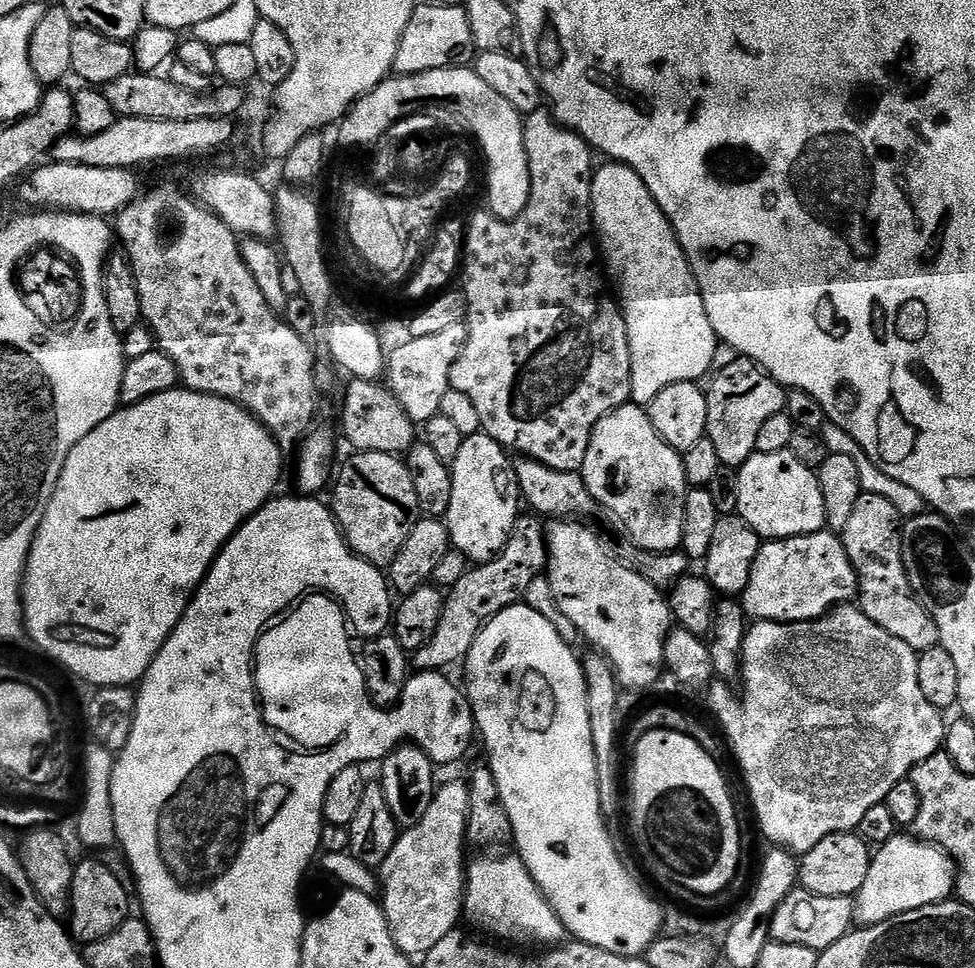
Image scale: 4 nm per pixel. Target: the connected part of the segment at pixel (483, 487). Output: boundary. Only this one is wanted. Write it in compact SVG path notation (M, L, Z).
M481 430L464 437L462 451L450 467L452 489L446 523L452 548L461 552L469 565L485 564L502 554L522 515L522 497L513 457L498 441Z

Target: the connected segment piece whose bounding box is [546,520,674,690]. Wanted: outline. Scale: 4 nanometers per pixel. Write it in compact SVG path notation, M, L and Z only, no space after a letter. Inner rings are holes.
M557 520L547 529L546 535L548 538L548 567L546 575L550 582L550 590L554 590L554 598L558 602L558 610L562 610L562 614L566 614L566 618L570 618L570 622L574 622L577 633L581 637L584 636L592 643L591 647L599 652L601 656L605 656L610 663L612 669L616 672L616 678L620 681L621 689L628 688L648 688L660 676L660 671L665 671L664 663L664 643L668 640L668 634L674 627L672 611L668 608L668 601L665 593L654 587L646 578L642 578L642 574L638 574L631 566L624 563L623 560L617 560L611 552L608 551L608 545L602 539L599 531L593 530L589 525L575 520Z

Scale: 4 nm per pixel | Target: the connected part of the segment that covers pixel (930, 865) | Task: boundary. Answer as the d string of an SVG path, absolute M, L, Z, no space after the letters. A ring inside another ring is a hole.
M898 834L875 849L870 874L866 874L858 896L861 901L880 904L884 914L912 912L928 904L945 903L953 895L957 875L958 869L951 856L935 844L925 844L911 834Z

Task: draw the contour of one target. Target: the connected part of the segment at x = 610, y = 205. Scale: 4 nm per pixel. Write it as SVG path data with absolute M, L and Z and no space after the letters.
M609 162L594 172L592 222L628 327L632 400L647 406L666 386L687 380L699 382L709 375L718 343L716 331L706 318L698 282L666 214L633 168Z

